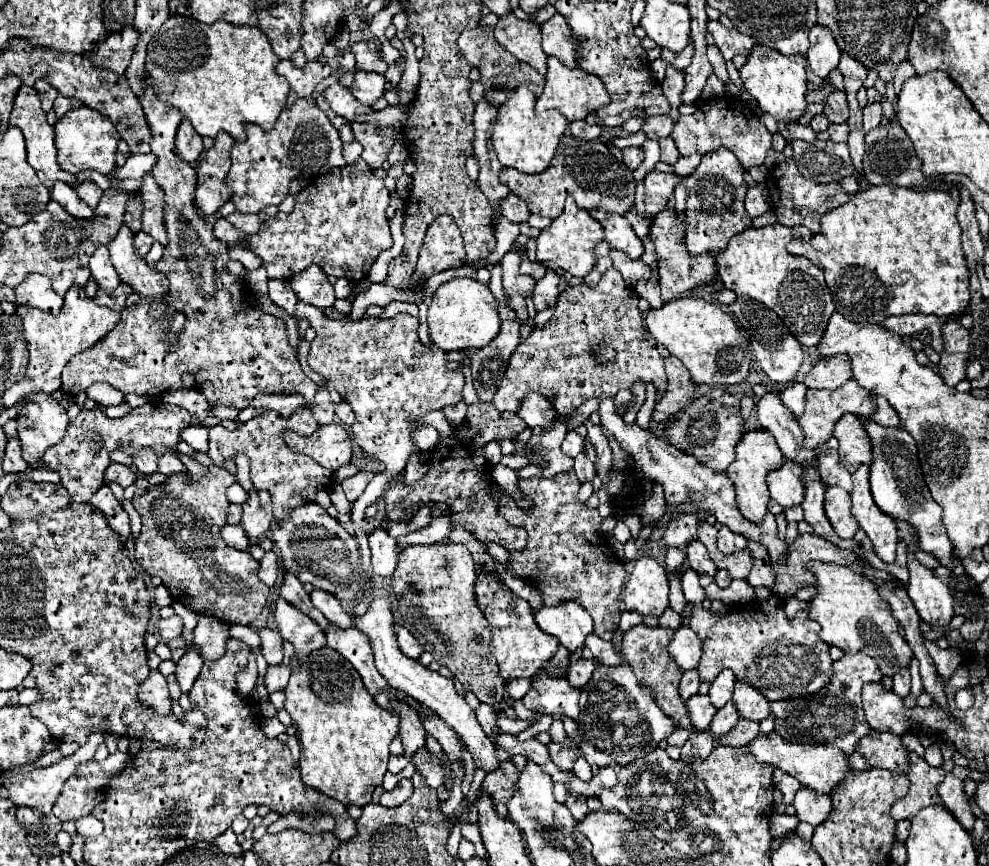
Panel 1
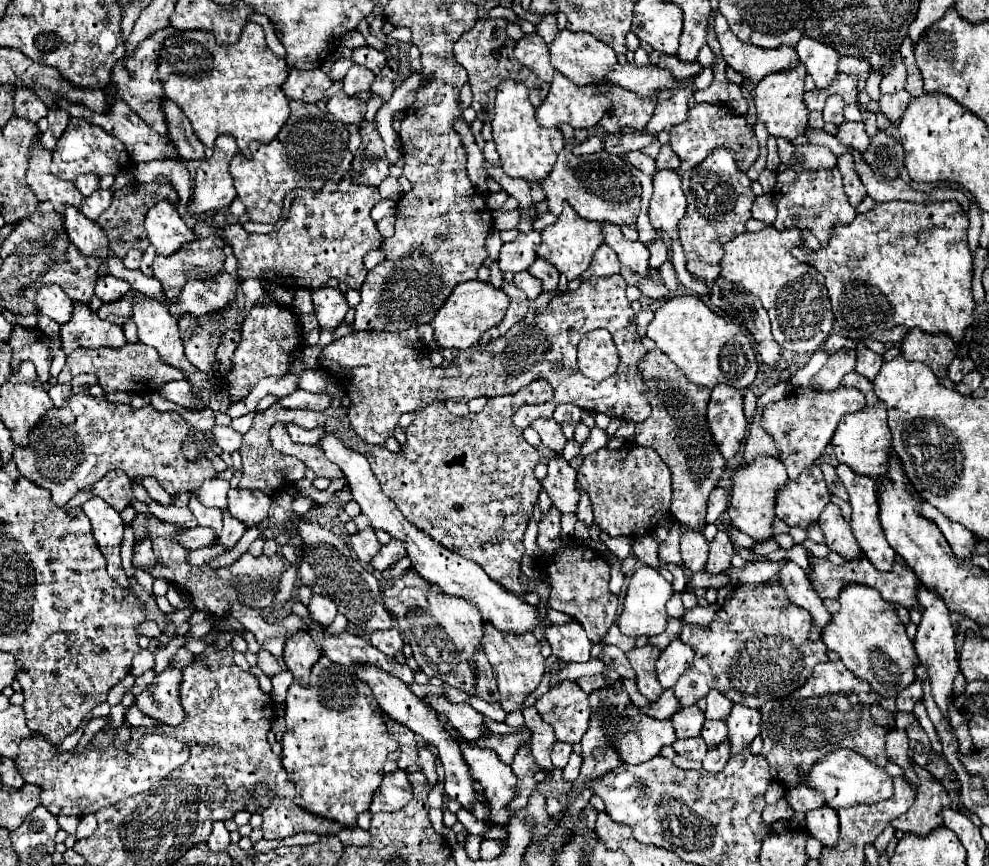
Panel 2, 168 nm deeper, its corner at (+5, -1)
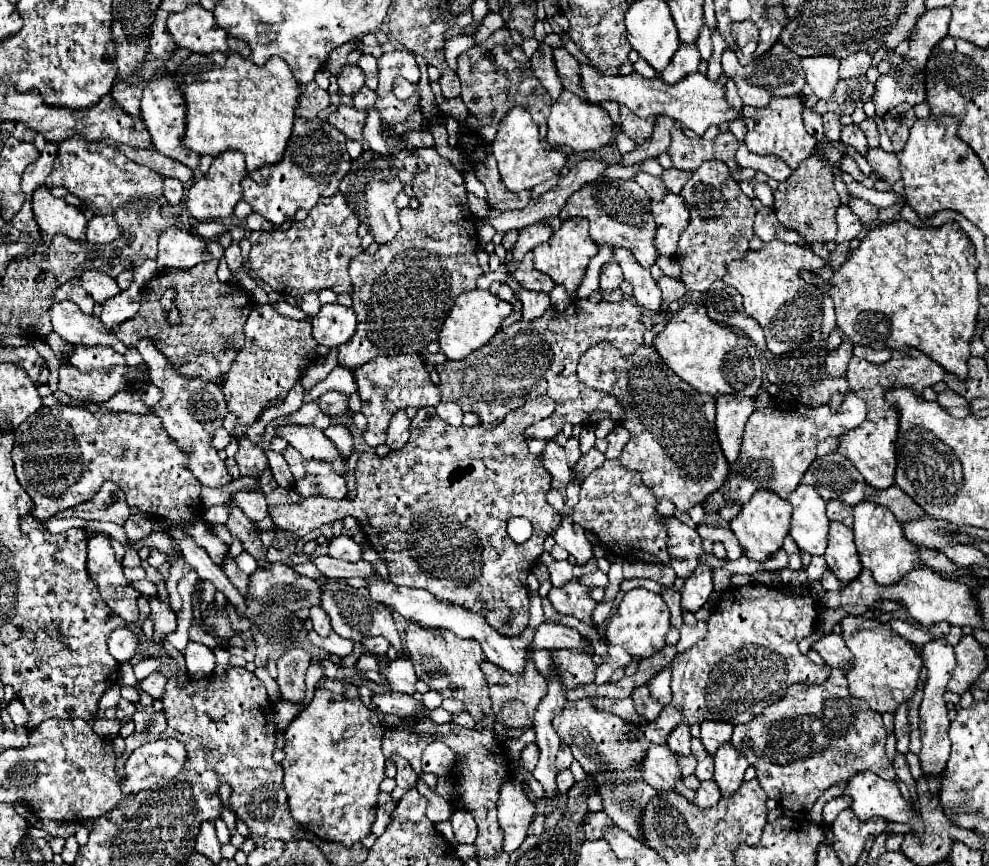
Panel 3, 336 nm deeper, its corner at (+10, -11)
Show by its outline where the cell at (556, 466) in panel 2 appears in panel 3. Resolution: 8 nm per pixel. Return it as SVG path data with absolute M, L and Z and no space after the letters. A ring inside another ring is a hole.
M562 519L558 531L554 531L554 541L564 547L576 561L576 565L586 565L590 559L594 559L592 545L588 543L584 529L574 525L570 519Z

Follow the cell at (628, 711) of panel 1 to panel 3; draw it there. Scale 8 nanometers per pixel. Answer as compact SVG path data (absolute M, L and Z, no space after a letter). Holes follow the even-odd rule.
M650 745L646 761L642 761L642 775L656 791L676 791L676 783L682 781L676 755L666 745Z

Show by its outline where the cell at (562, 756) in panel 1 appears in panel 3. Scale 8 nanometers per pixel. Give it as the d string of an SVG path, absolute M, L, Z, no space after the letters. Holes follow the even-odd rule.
M560 745L560 751L558 751L558 755L556 755L556 769L562 771L562 769L570 767L572 761L574 761L574 759L572 759L570 747L568 747L568 745Z

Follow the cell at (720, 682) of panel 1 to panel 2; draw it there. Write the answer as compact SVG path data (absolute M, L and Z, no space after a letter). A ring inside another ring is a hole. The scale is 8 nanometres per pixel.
M711 689L705 699L707 699L707 711L705 711L707 719L727 719L733 703L725 695L721 695L721 691Z

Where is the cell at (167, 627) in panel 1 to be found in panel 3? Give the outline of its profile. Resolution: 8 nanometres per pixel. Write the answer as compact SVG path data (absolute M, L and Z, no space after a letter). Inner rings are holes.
M118 627L108 635L106 643L108 643L108 653L118 663L124 663L124 661L130 661L130 657L136 653L136 649L140 645L140 639L128 627Z

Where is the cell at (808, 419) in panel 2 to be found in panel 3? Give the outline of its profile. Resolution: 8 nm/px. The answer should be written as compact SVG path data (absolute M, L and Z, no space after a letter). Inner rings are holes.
M852 393L846 395L842 407L836 413L828 405L810 409L806 405L798 405L798 401L772 403L770 407L756 409L746 423L740 457L730 463L724 485L702 501L704 511L718 513L726 503L744 505L758 489L768 489L788 499L788 495L798 487L802 473L816 459L816 445L826 437L840 437L846 431L856 429L864 419L866 403Z

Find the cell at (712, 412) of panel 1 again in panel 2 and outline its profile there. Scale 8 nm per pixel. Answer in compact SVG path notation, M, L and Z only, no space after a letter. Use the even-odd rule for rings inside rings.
M717 385L711 389L707 403L707 423L719 453L729 461L735 457L745 433L747 419L743 413L743 397L731 385Z

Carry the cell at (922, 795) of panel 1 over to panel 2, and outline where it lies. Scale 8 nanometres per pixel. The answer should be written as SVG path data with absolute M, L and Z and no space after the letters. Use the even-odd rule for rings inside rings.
M933 775L929 779L921 779L917 791L915 791L915 801L911 809L903 815L899 815L891 825L897 831L903 833L927 833L939 825L943 825L941 819L941 807L951 805L951 799L943 787L941 781L937 781Z

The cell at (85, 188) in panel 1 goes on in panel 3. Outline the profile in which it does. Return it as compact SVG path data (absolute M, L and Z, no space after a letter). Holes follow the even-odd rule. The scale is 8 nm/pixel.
M96 215L88 223L86 237L90 243L112 243L122 237L122 227L110 215Z

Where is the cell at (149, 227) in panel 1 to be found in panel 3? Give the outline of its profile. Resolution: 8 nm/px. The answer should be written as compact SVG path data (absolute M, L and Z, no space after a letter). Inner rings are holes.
M166 229L160 237L158 245L158 267L176 267L176 269L190 269L198 263L206 263L212 259L222 259L224 249L218 241L206 241L190 231L180 229Z

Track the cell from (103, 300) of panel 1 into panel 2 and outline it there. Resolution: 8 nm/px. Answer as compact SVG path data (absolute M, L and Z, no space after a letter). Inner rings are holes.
M119 299L119 301L111 301L111 303L103 303L99 309L97 309L97 315L101 319L107 319L111 323L117 323L117 325L123 325L123 319L131 317L131 303L127 299Z

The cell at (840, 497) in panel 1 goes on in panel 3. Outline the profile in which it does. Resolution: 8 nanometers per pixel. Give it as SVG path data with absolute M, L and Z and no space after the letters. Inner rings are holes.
M840 523L830 525L828 549L826 549L824 557L826 557L826 563L828 563L830 571L842 583L854 581L862 571L862 563L860 563L856 545L854 545L852 529L848 529L848 527L840 525Z

